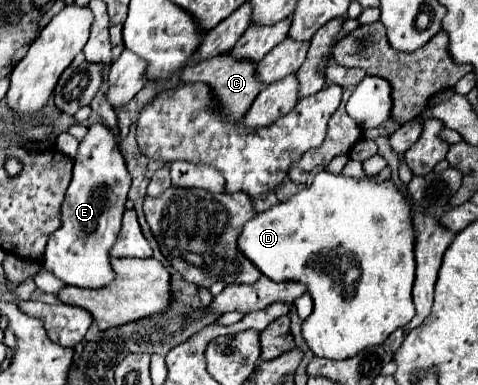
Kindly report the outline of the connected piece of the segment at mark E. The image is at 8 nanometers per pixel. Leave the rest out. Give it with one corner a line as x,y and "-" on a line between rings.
104,124
90,126
74,158
74,176
62,204
62,226
50,234
46,244
42,268
70,286
104,288
116,278
110,266
110,248
122,226
132,178
114,138

